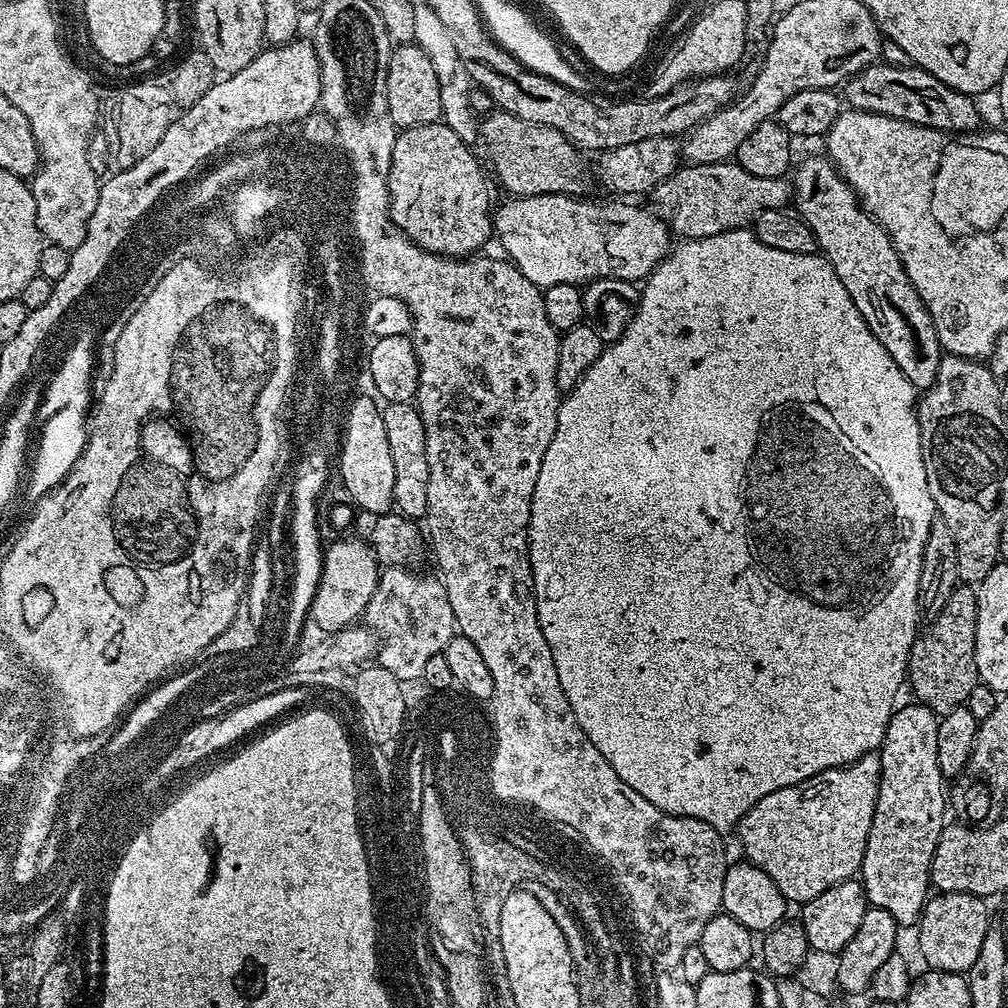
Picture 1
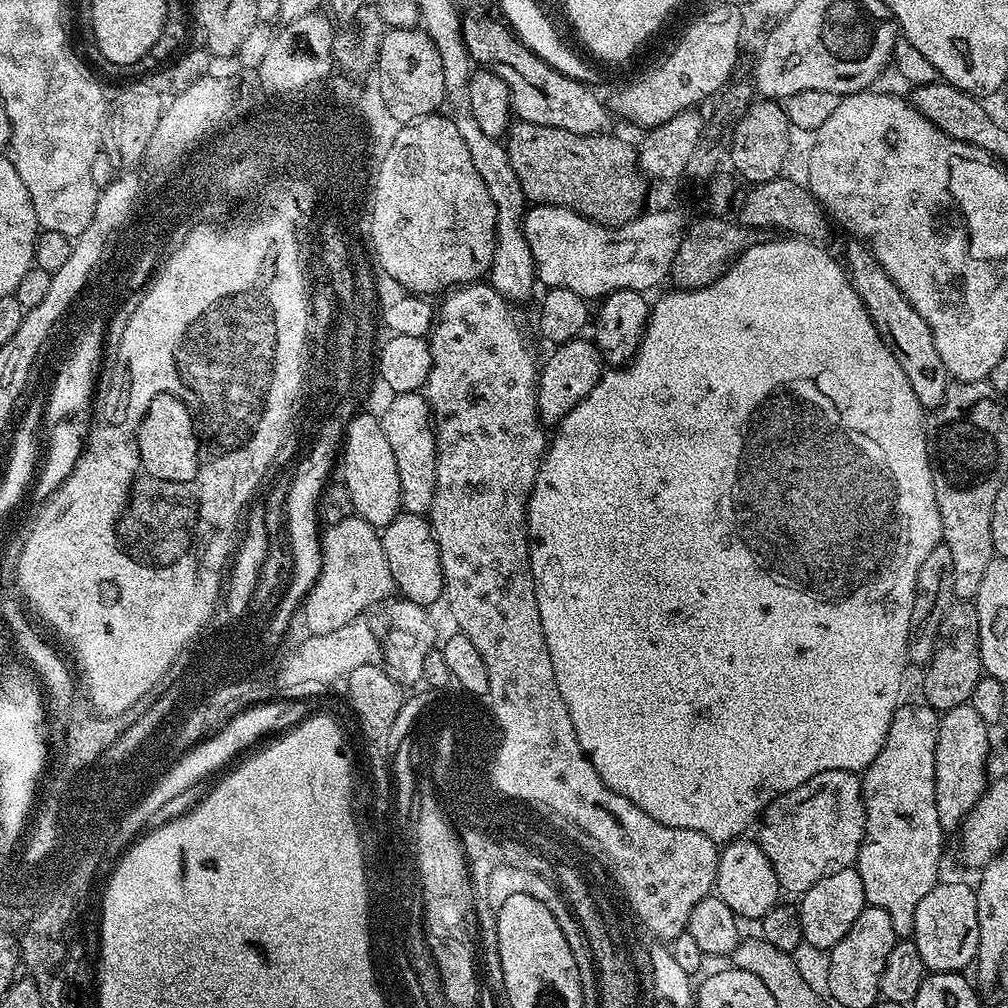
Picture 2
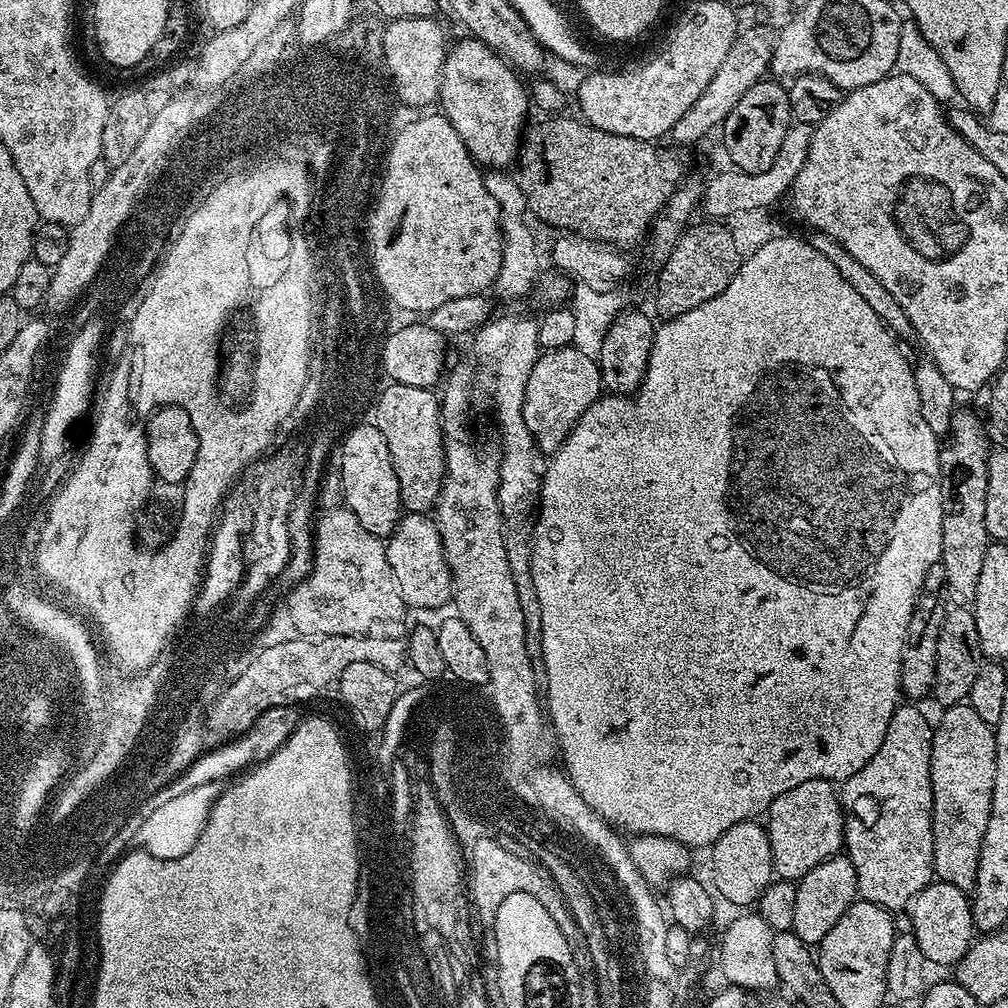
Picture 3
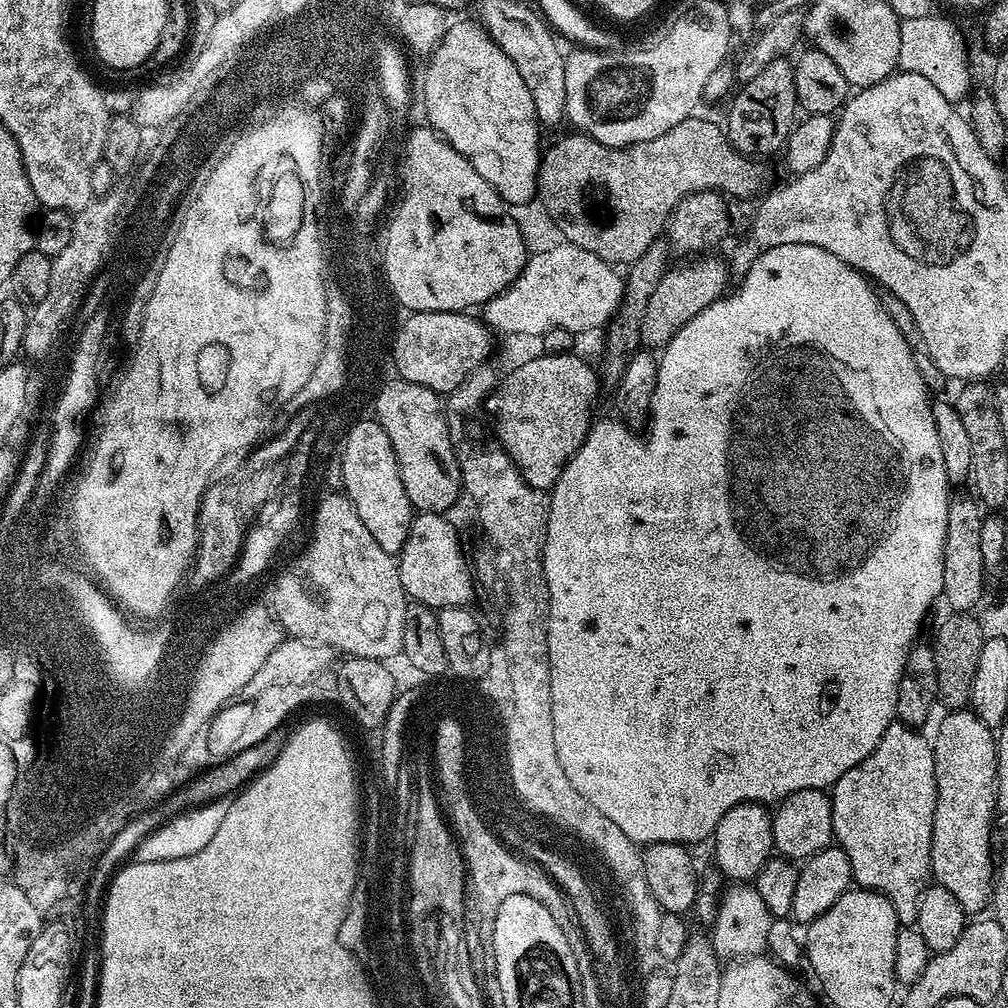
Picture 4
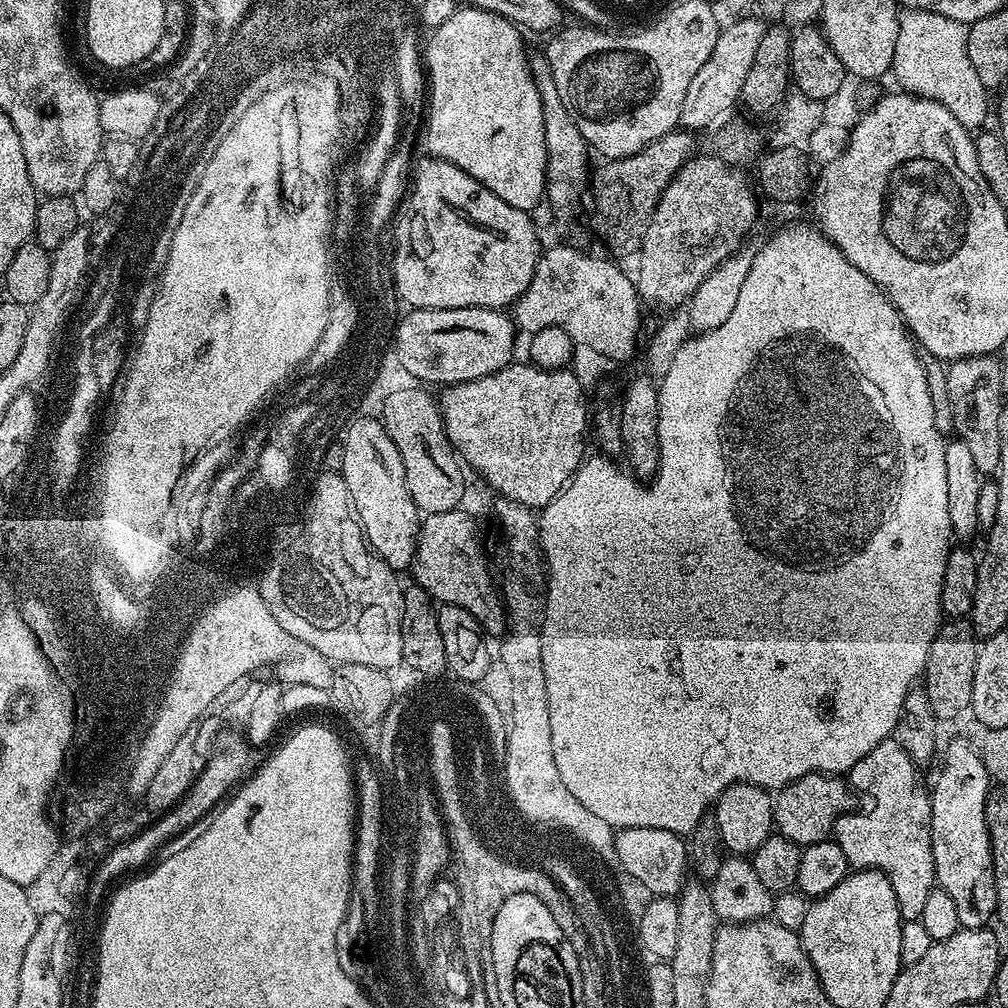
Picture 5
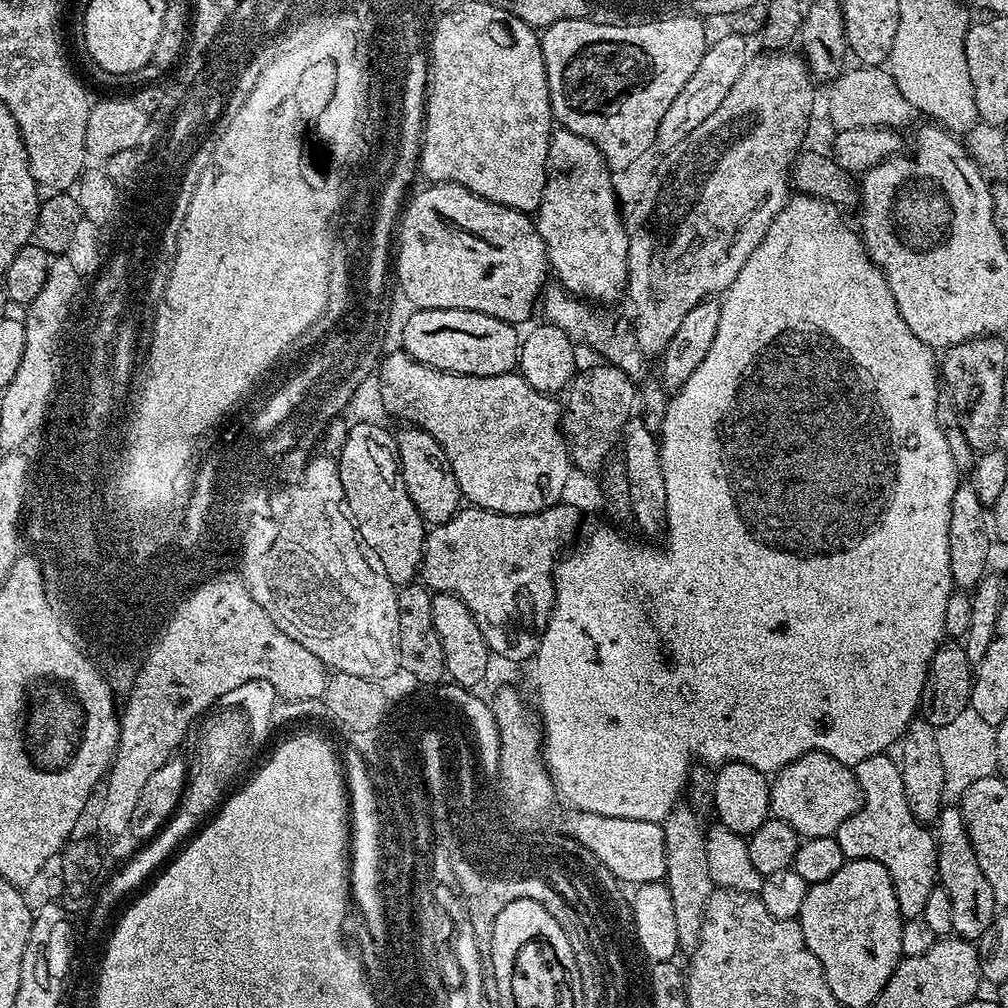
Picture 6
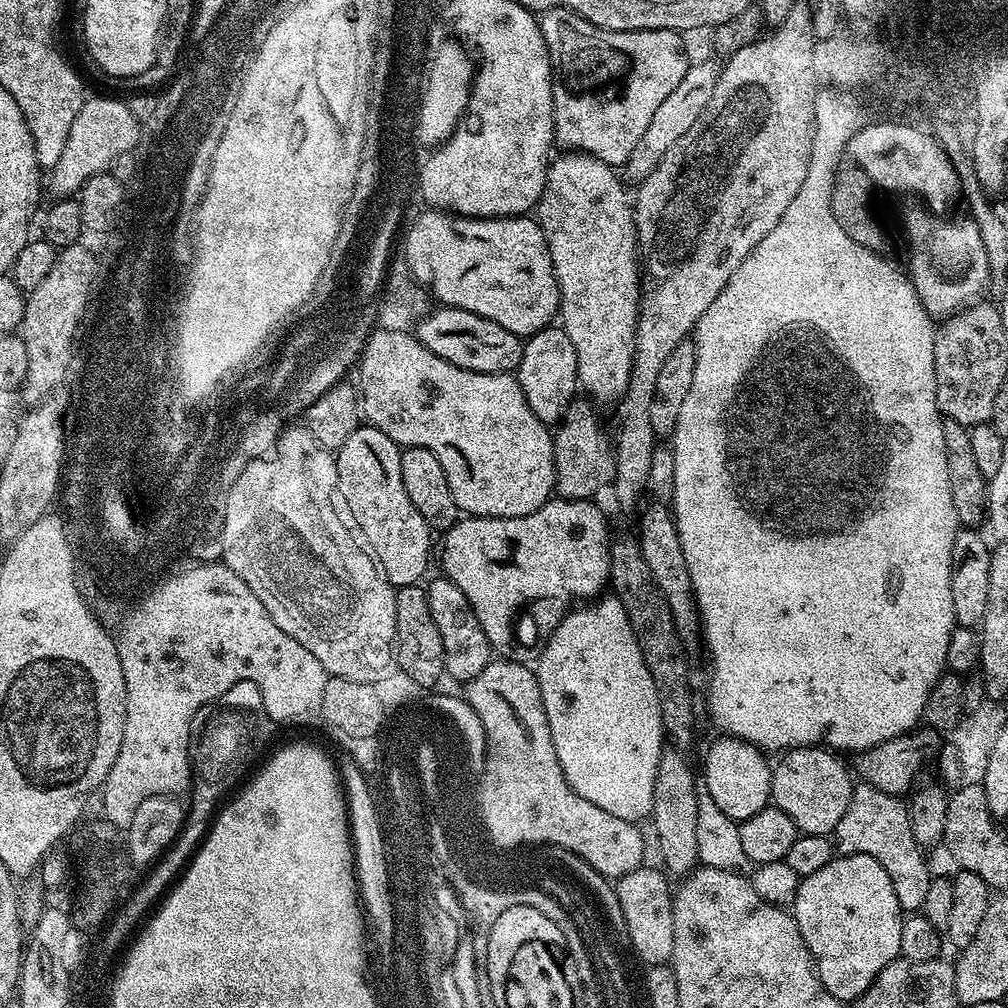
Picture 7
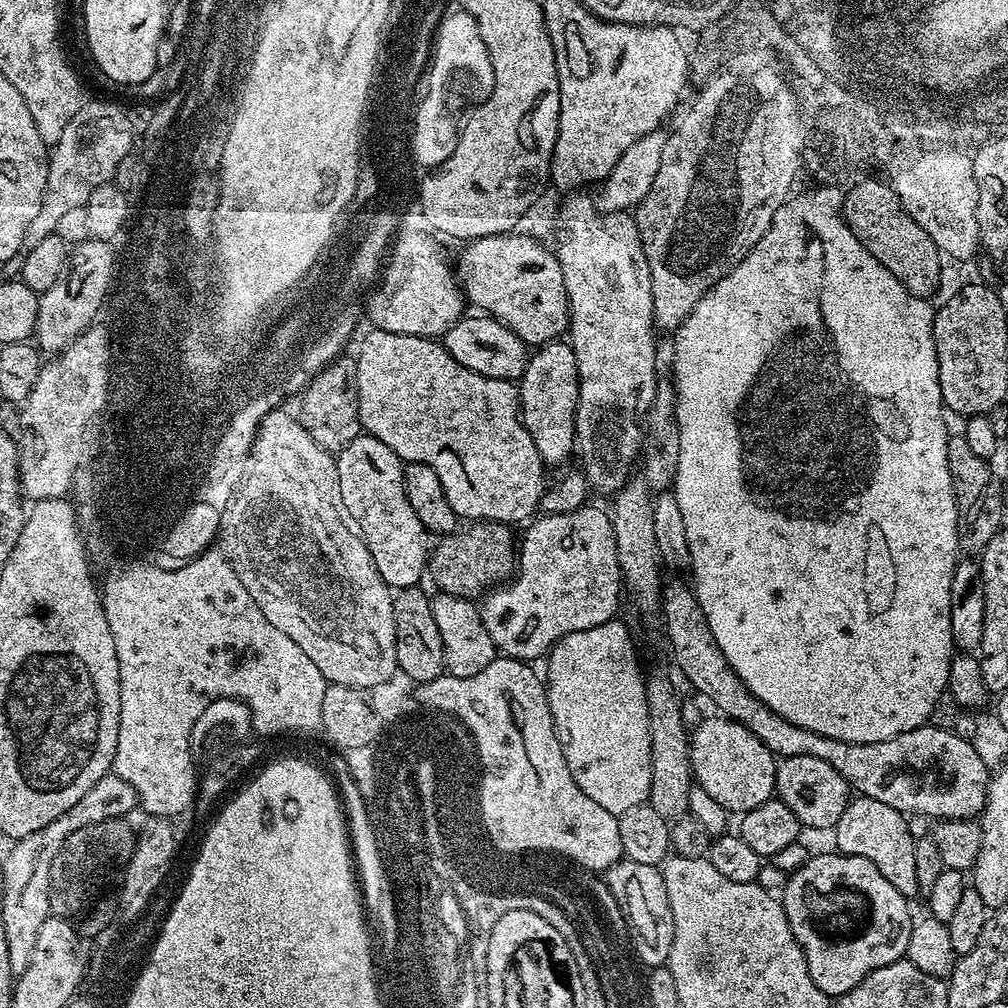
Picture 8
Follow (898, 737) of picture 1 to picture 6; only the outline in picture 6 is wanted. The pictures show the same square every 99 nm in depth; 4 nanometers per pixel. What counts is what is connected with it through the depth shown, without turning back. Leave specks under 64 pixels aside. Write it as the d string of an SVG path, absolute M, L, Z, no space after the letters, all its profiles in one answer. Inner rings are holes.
M888 754L871 756L854 766L860 789L864 791L864 803L861 804L855 814L846 818L846 822L842 822L842 826L838 826L835 838L838 846L842 846L842 854L847 859L873 860L882 866L886 866L896 891L901 916L905 920L918 920L923 917L926 910L930 890L938 887L938 873L936 871L936 849L938 845L935 835L925 825L917 822L914 814L910 814L910 806L906 802L906 790L902 790L902 774L900 773L899 763L893 757L891 760L890 757L891 755Z

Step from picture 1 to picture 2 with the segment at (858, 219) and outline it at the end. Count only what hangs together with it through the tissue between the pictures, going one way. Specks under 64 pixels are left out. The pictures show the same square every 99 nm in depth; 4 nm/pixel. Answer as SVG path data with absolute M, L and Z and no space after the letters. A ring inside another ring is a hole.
M852 242L849 246L846 272L858 298L862 298L866 306L872 326L878 330L894 358L898 358L898 366L902 366L910 386L914 386L914 394L918 394L920 405L926 410L939 408L948 393L950 377L946 366L942 366L942 354L938 354L938 346L934 346L934 334L922 314L918 314L918 310L910 306L902 290L898 290L896 283L882 270L880 263L863 243Z

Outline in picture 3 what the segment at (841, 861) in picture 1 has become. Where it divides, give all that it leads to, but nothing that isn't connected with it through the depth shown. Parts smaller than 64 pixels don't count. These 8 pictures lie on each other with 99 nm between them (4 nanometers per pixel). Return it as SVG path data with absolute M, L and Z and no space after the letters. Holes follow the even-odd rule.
M811 780L810 782L802 782L802 786L794 786L792 790L786 790L786 794L782 794L778 798L774 798L769 805L766 813L766 827L768 837L770 838L770 850L772 851L772 870L779 879L791 880L797 882L807 874L808 871L814 870L814 866L818 866L818 862L829 860L834 855L837 855L844 846L844 808L840 805L840 794L837 785L830 780Z

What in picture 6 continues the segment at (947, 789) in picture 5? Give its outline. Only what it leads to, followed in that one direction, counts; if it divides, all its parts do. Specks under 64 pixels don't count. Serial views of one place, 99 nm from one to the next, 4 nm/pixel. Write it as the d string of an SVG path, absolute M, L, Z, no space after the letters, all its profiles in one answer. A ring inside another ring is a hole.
M946 806L940 811L940 816L934 825L934 835L938 845L936 849L938 884L946 890L946 894L950 894L953 933L959 939L976 942L986 933L992 920L995 919L998 905L994 898L994 890L990 890L990 882L986 882L986 874L982 874L982 866L978 866L978 858L972 849L959 807Z

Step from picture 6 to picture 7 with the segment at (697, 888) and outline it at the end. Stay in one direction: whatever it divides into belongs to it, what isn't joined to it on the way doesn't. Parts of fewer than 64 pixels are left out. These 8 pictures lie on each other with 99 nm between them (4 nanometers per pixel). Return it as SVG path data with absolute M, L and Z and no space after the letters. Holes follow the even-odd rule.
M665 751L658 764L654 790L650 793L650 821L656 827L656 844L660 847L661 858L664 859L663 867L677 878L687 876L698 864L698 776L697 773L696 776L692 773L691 766L684 760L687 759L683 752Z

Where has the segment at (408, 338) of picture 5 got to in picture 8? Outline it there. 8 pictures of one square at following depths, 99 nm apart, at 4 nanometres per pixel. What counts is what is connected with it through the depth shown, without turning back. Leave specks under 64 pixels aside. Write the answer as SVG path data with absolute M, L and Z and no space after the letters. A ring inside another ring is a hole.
M487 314L465 315L457 320L454 326L450 326L442 337L445 348L451 350L454 362L466 366L466 370L477 372L479 376L486 378L498 378L499 380L519 381L524 375L528 358L529 349L524 341L514 334L502 322L495 320L493 316Z

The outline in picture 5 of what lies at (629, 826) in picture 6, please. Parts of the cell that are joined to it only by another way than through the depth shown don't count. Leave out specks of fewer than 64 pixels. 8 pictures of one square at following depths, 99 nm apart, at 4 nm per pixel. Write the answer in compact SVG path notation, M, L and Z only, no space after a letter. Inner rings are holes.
M668 826L654 828L622 828L615 833L615 863L621 872L636 880L645 893L653 897L679 897L690 872L688 845L680 840L679 831ZM685 875L685 876L684 876ZM652 892L652 893L650 893Z

